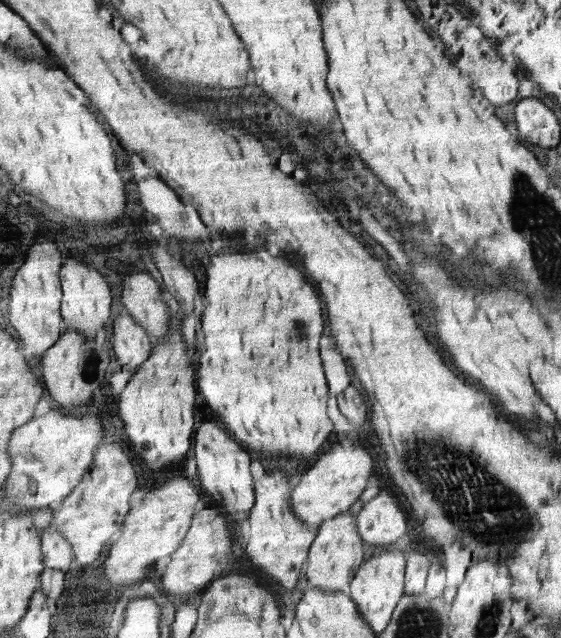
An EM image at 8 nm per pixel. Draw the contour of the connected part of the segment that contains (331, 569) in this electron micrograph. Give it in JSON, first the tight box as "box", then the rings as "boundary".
{"box":[307,511,370,592],"boundary":[[[345,511],[330,521],[325,521],[318,531],[312,544],[308,560],[307,580],[310,586],[324,591],[350,592],[351,583],[368,559],[370,550],[364,542],[363,535],[358,531],[358,516]]]}

